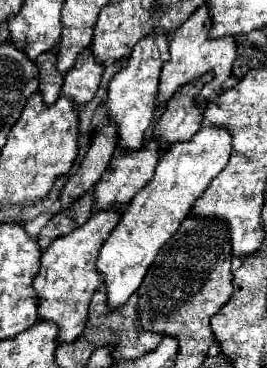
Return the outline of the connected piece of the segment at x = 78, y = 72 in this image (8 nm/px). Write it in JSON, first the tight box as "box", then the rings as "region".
{"box":[61,48,103,106],"region":[[[85,48],[79,56],[75,66],[65,74],[65,82],[61,86],[61,96],[67,96],[75,106],[81,106],[93,100],[97,86],[103,76],[103,66],[95,62],[89,48]]]}

